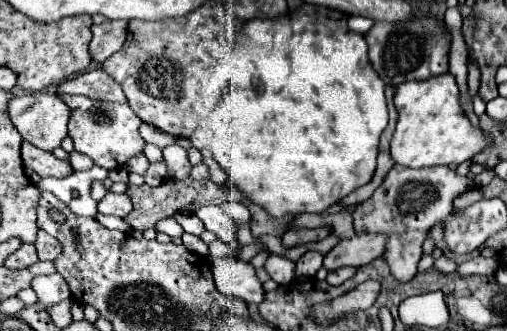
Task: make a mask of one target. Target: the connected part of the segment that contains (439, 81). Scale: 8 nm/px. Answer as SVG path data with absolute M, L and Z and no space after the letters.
M451 73L431 77L427 81L407 81L397 85L395 107L399 121L391 139L391 157L403 167L433 167L433 165L459 165L473 155L491 147L491 135L471 125L457 101L459 89Z

